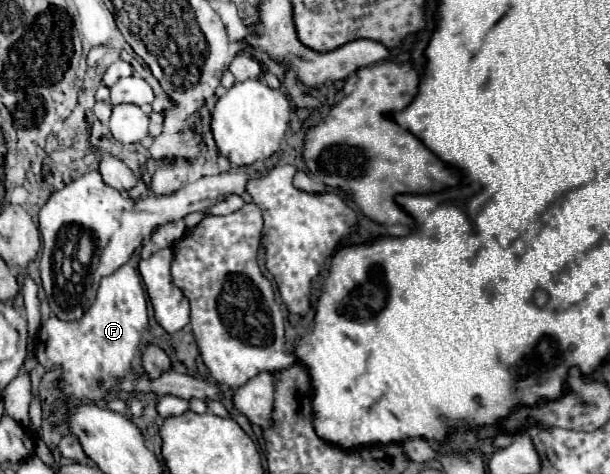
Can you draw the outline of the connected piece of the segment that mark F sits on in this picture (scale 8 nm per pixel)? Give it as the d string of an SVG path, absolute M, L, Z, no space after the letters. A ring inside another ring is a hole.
M130 264L120 266L114 274L100 280L94 304L78 322L66 322L50 316L36 336L36 358L46 354L46 360L58 360L62 376L58 390L64 398L76 400L104 400L110 382L126 378L132 372L132 360L140 346L140 336L148 328L148 306L140 274ZM102 382L102 386L98 386Z

